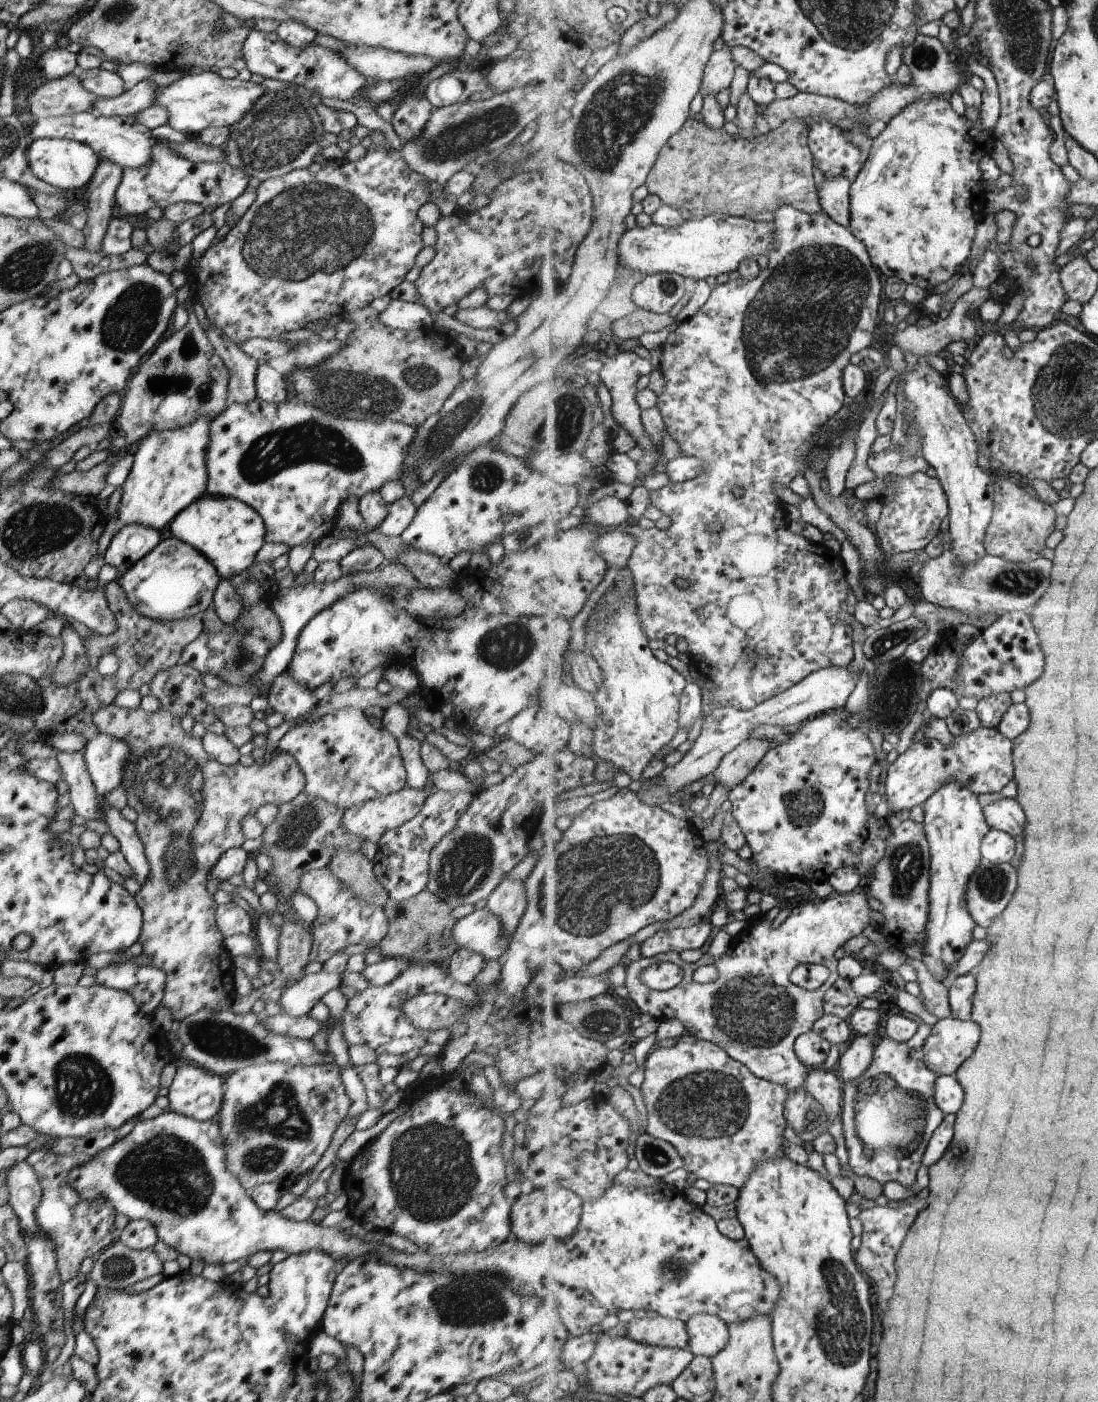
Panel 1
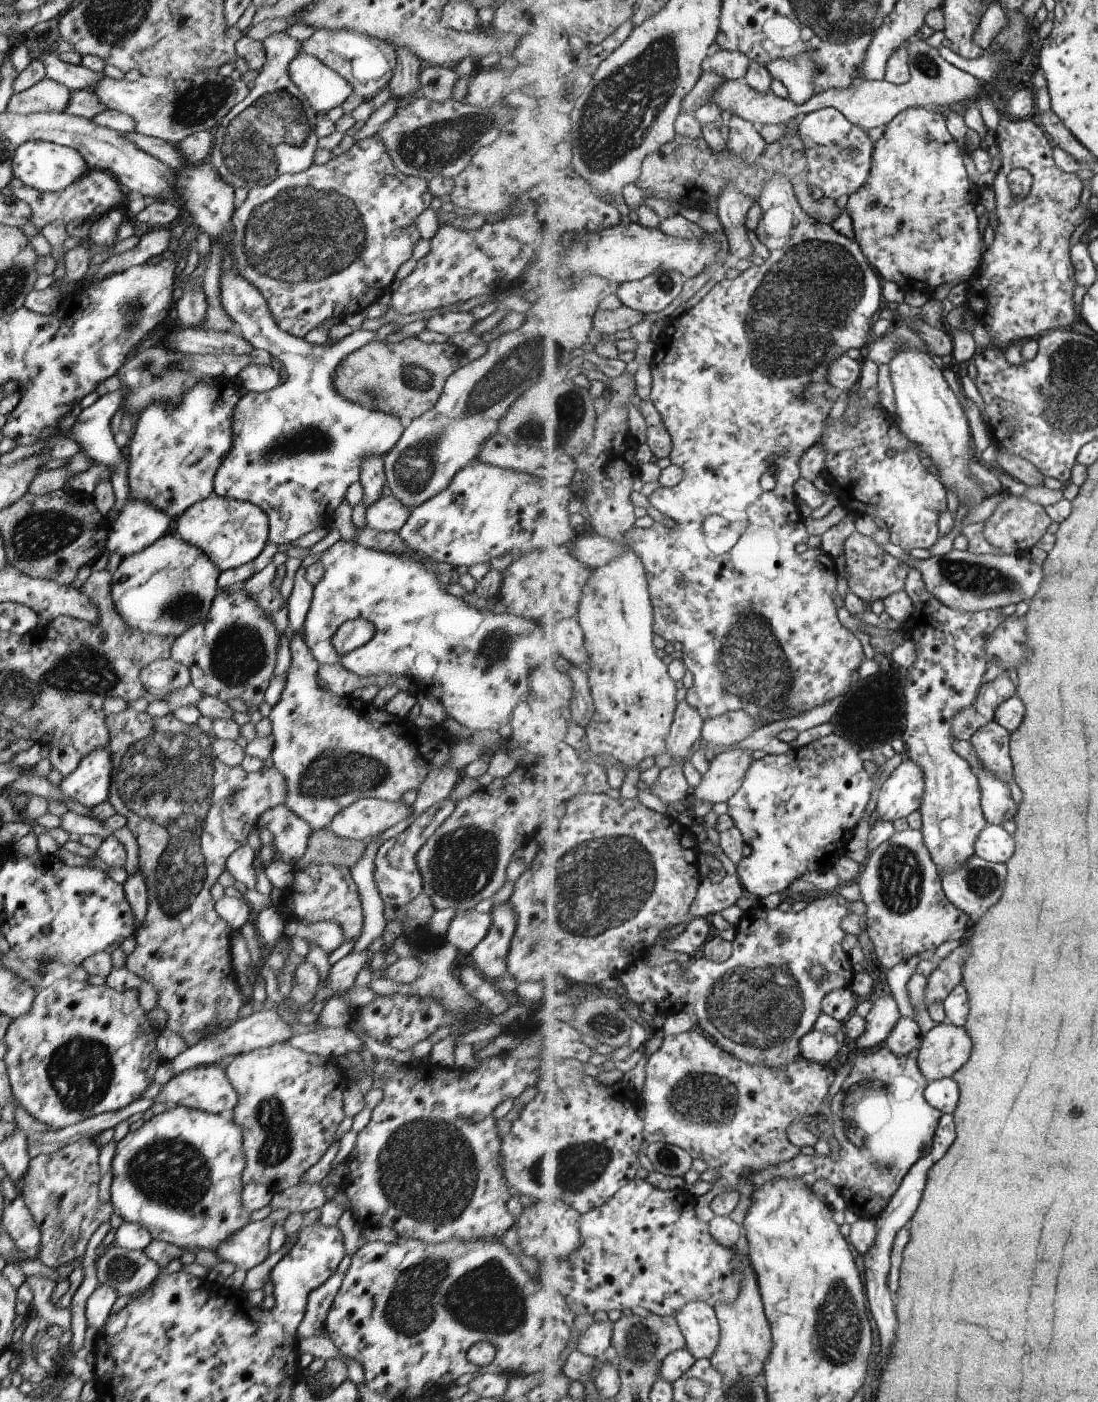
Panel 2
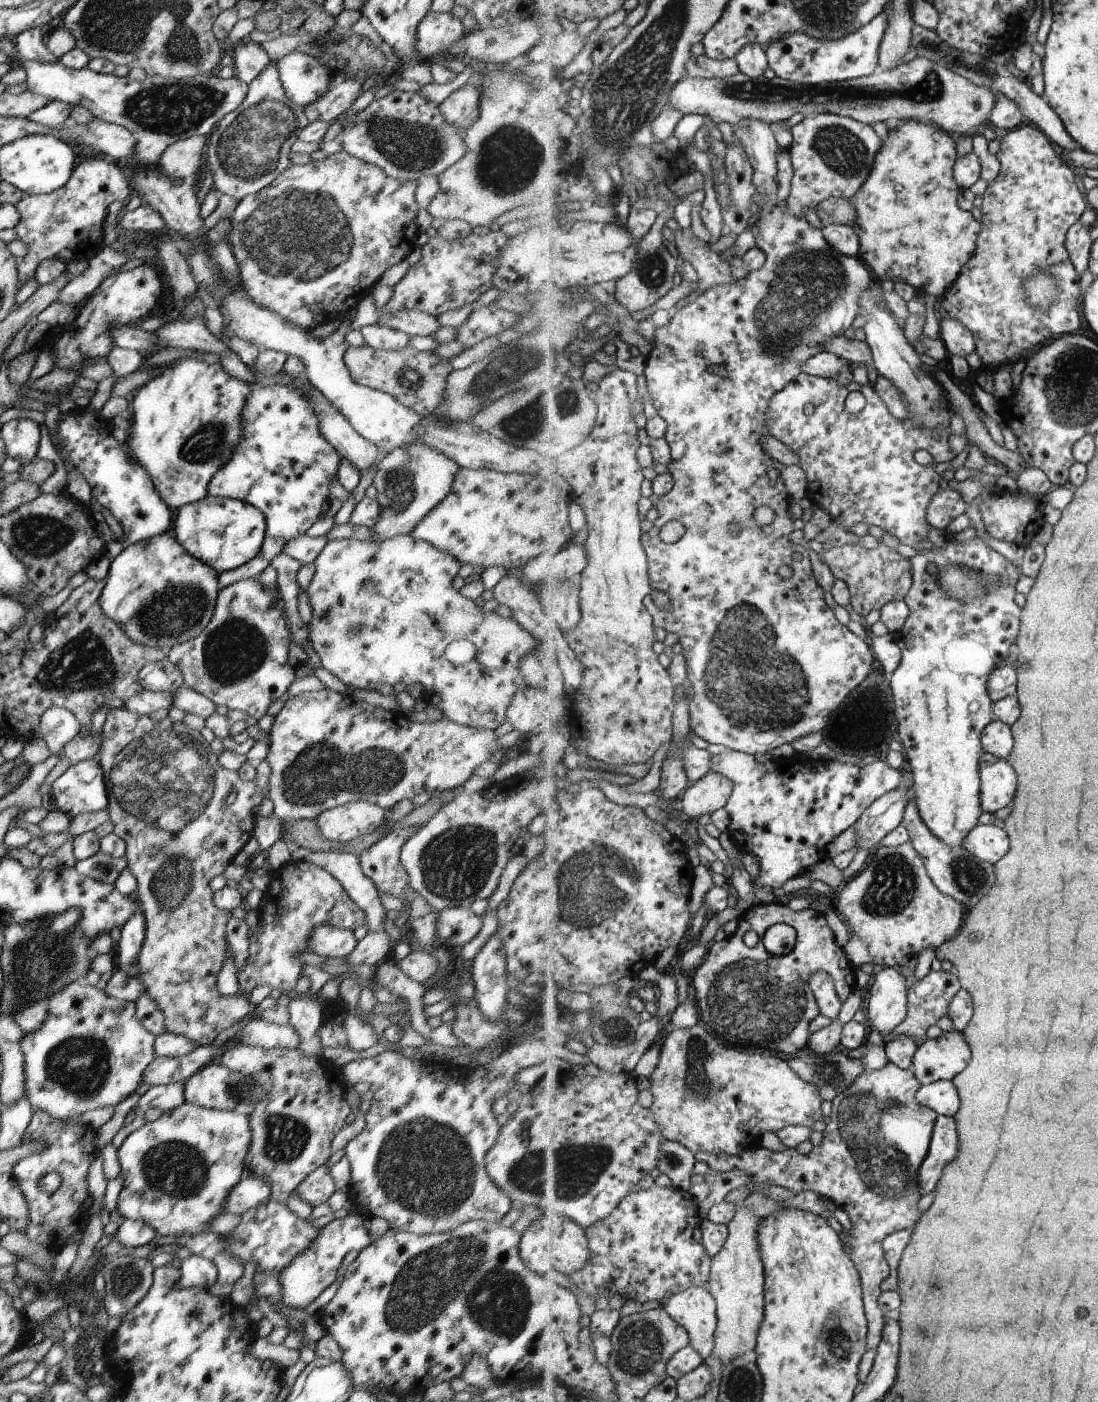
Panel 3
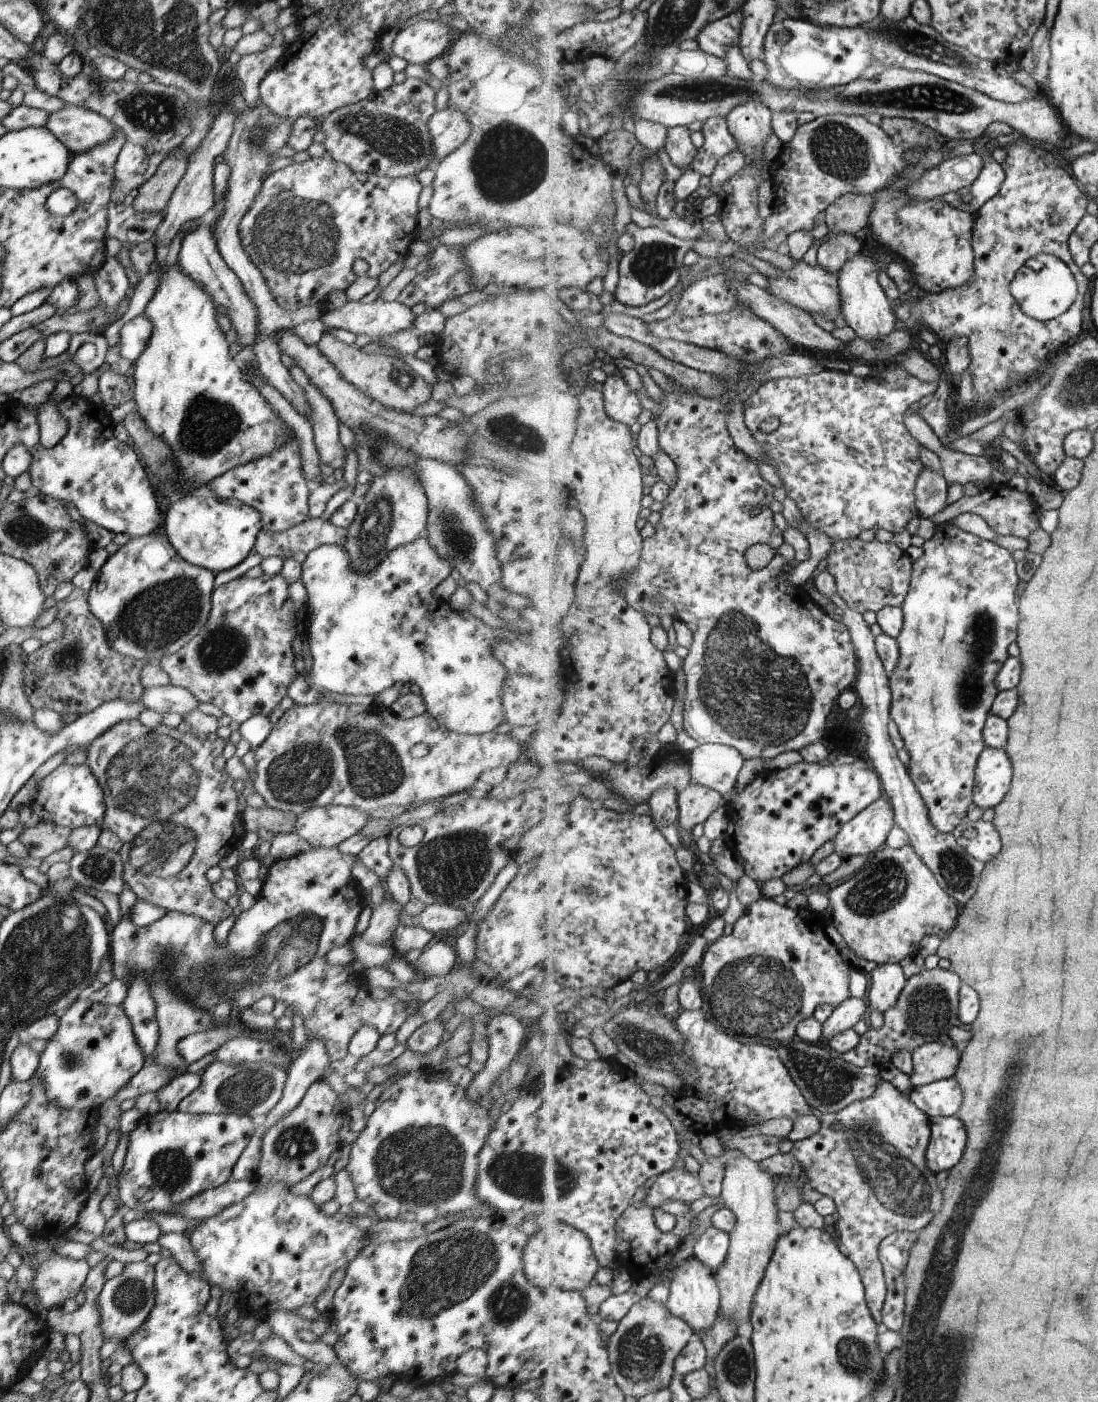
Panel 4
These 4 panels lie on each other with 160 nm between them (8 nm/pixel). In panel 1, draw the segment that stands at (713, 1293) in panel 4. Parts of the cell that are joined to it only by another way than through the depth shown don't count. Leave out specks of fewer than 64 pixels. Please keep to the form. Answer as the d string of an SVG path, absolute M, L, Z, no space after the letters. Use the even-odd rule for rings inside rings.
M697 1314L687 1323L689 1350L694 1356L713 1359L729 1345L728 1324L715 1314Z

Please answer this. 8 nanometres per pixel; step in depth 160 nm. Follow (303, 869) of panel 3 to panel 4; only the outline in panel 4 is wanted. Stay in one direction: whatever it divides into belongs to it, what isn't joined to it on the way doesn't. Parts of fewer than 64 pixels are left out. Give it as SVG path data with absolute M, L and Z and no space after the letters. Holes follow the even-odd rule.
M335 847L312 848L287 859L267 860L267 872L262 880L260 894L250 909L240 912L231 926L227 942L217 946L213 940L212 924L201 918L167 911L161 918L144 927L136 927L129 919L128 912L135 904L136 897L128 886L118 894L120 920L111 932L113 976L128 986L131 973L143 971L146 979L153 984L157 976L165 977L166 983L174 993L179 993L186 1001L198 1006L198 1009L213 1010L222 1000L231 1000L232 1014L238 1014L248 1008L262 996L272 996L275 1001L281 999L291 1010L303 1019L307 1037L317 1037L326 1048L329 1060L341 1060L346 1055L347 1042L362 1024L368 1024L382 1034L395 1033L408 1016L403 1001L394 995L383 1000L373 1000L363 986L360 974L349 974L343 966L331 966L325 960L329 949L347 945L355 935L355 922L359 916L362 890L358 882L351 877L351 867L355 856L339 853Z

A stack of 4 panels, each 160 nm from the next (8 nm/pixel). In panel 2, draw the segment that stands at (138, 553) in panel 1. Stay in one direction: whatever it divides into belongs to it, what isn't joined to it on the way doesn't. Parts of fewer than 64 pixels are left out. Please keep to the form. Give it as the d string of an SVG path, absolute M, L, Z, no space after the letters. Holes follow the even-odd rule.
M129 496L109 528L105 548L124 559L161 538L169 528L169 521L163 511Z

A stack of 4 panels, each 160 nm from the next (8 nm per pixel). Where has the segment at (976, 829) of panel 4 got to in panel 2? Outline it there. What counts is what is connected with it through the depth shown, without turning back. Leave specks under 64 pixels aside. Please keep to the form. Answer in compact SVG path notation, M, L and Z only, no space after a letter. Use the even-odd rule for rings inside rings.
M987 825L976 842L975 852L994 863L1004 863L1015 854L1015 840L1001 825Z

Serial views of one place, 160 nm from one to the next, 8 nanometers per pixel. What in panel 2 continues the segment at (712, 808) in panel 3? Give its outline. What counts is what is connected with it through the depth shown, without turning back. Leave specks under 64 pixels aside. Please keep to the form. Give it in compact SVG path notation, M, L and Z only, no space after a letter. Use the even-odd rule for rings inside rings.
M734 749L717 755L709 762L707 772L691 793L712 805L731 800L741 788L754 760L753 751L749 749Z

